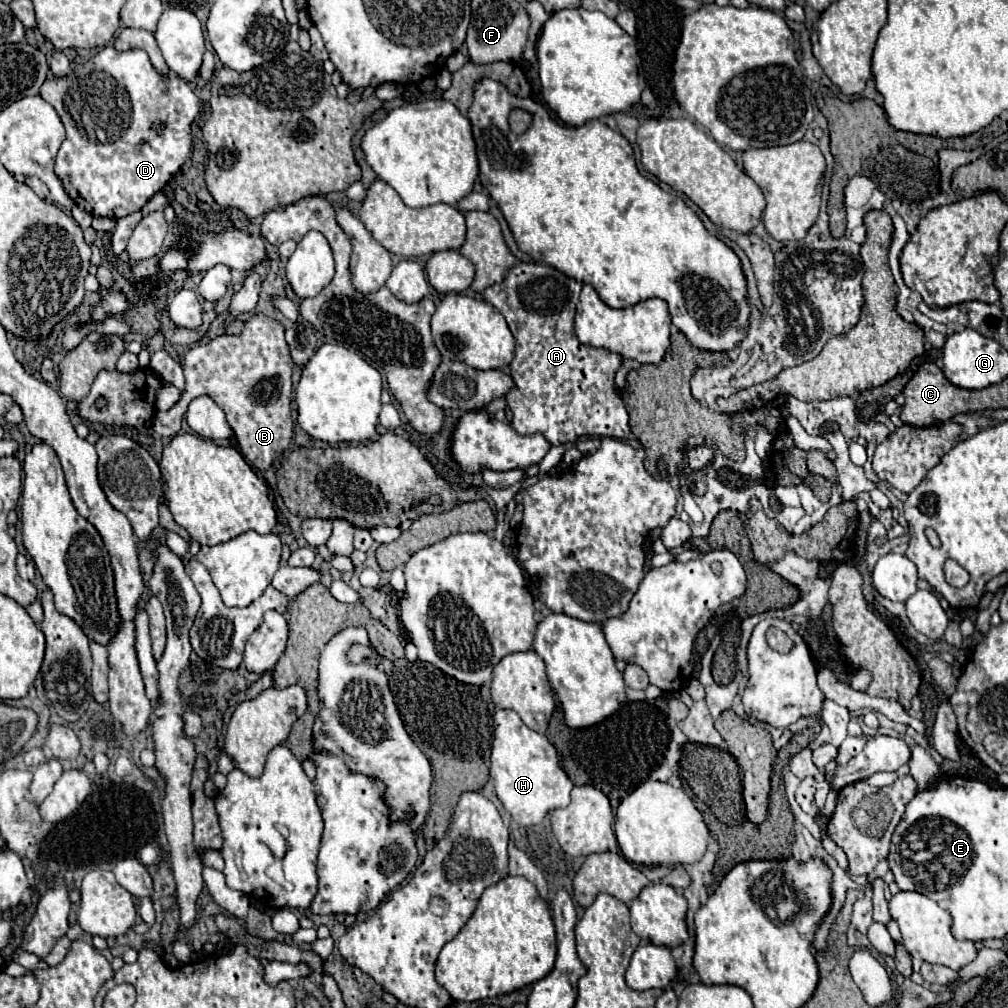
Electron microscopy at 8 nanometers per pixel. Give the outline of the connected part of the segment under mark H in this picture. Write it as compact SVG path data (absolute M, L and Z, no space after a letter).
M497 711L493 731L493 751L491 751L491 777L495 781L495 793L503 803L505 811L525 827L537 825L543 817L569 803L569 793L573 789L571 779L561 769L557 749L549 743L543 733L529 729L517 713Z

